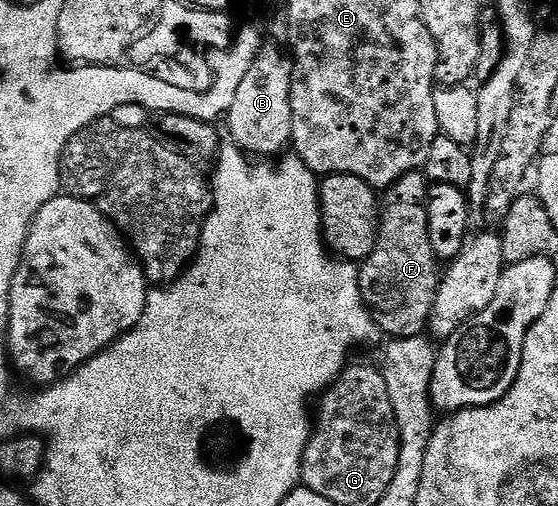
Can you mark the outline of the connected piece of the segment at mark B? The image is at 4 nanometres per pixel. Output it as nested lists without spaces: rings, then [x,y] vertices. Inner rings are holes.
[[[263,46],[257,53],[250,69],[242,77],[238,90],[226,114],[229,140],[249,156],[258,155],[268,159],[270,155],[279,156],[291,144],[293,116],[290,112],[290,87],[292,86],[292,68],[289,60],[280,50]]]

